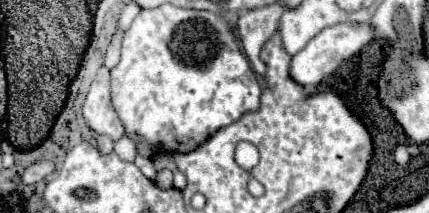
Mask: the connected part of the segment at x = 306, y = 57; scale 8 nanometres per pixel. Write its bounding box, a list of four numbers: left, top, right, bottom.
[290,23,374,89]

